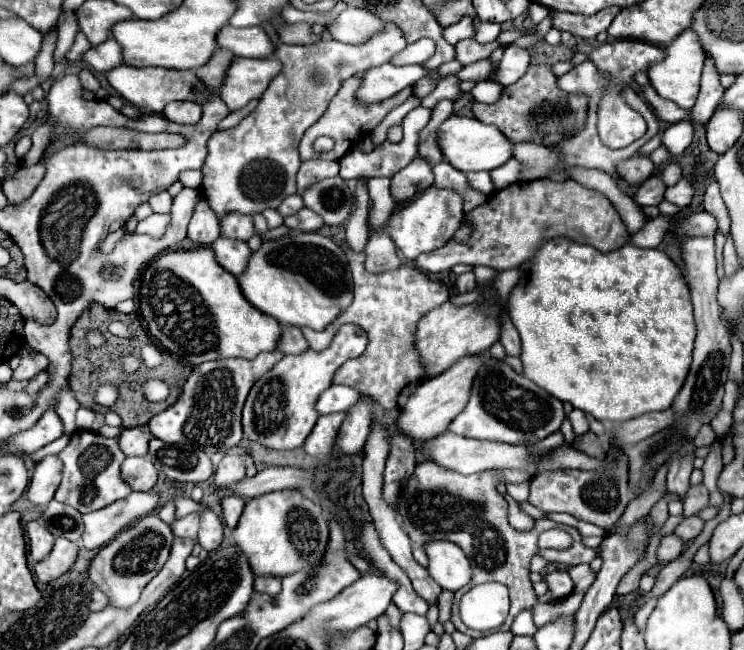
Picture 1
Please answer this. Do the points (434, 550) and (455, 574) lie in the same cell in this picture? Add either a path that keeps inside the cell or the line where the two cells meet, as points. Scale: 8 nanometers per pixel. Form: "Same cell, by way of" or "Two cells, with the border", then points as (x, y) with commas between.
Same cell, by way of (455, 572)

